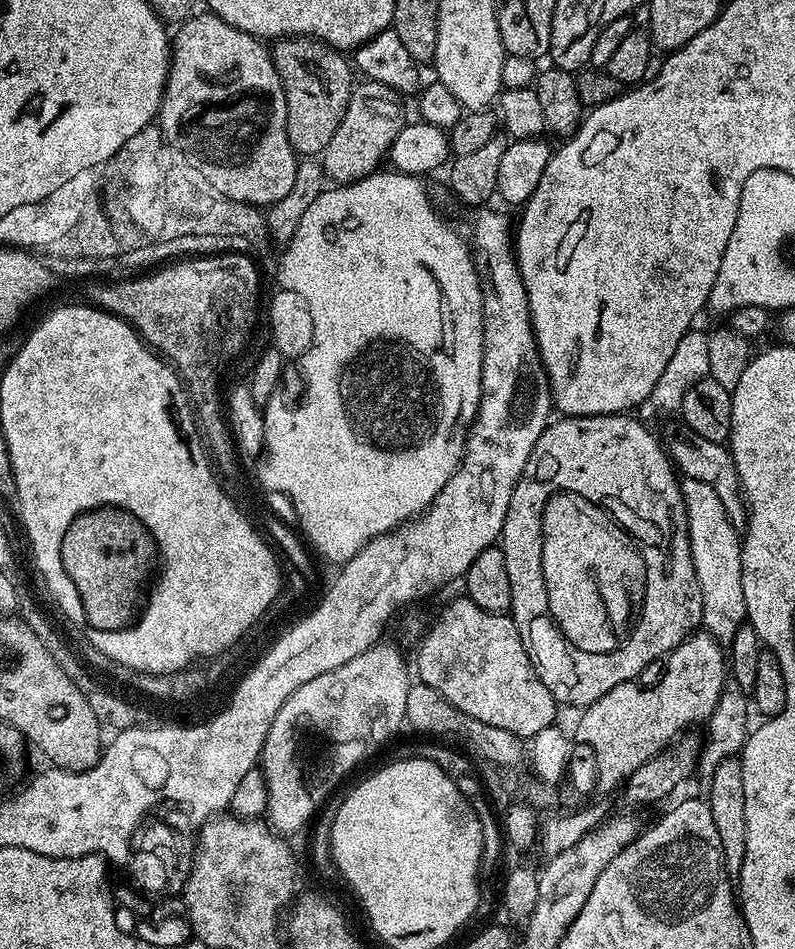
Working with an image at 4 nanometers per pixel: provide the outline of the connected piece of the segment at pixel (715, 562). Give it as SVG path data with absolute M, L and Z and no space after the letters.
M687 478L680 480L682 498L686 506L686 522L690 538L690 554L702 590L703 631L709 632L714 639L729 642L735 632L746 622L746 598L742 594L742 543L741 533L736 533L737 525L728 516L726 507L714 494L706 482Z

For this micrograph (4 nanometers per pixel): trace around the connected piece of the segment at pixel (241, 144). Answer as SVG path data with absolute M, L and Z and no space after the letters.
M211 14L200 15L193 15L175 29L174 39L170 44L168 81L164 87L164 97L160 103L160 115L158 117L160 134L178 151L181 151L198 168L199 173L206 178L206 181L210 182L219 194L225 196L226 200L237 200L239 203L255 206L271 206L280 199L285 198L291 187L294 186L298 163L298 154L290 146L290 138L286 134L286 106L288 103L286 102L284 87L278 78L278 70L272 61L272 53L267 47L263 48L260 45L263 43L257 37L250 35L249 32L238 30L224 20L219 20L217 16Z

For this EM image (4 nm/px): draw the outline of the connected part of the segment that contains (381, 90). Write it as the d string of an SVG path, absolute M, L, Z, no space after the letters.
M373 80L360 83L353 87L352 97L346 106L346 114L342 122L338 122L334 138L330 138L322 153L325 177L329 181L332 179L331 183L336 186L353 184L377 171L383 165L380 163L385 163L394 138L398 138L406 123L404 108L400 105L401 93Z

